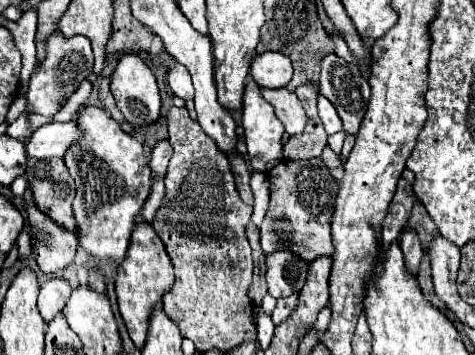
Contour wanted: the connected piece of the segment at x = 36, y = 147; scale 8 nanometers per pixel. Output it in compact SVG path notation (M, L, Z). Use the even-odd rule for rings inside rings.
M76 121L70 123L46 123L38 127L26 143L26 157L46 161L52 157L64 157L66 149L80 137Z

